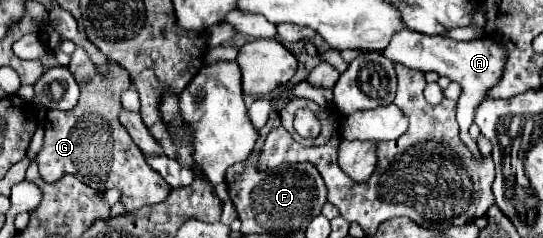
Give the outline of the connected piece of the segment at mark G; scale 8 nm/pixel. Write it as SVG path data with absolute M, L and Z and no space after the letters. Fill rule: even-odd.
M76 47L68 69L76 77L90 77L90 83L80 85L82 93L74 109L48 111L44 125L44 145L36 157L40 177L46 183L54 183L62 175L70 173L98 191L116 187L122 191L122 203L126 205L126 213L136 211L144 205L164 201L172 187L154 169L148 167L144 153L138 149L138 145L134 145L134 141L118 121L118 113L122 109L120 93L130 87L128 73L120 65L110 63L108 79L102 79L96 73L90 57L80 47Z

